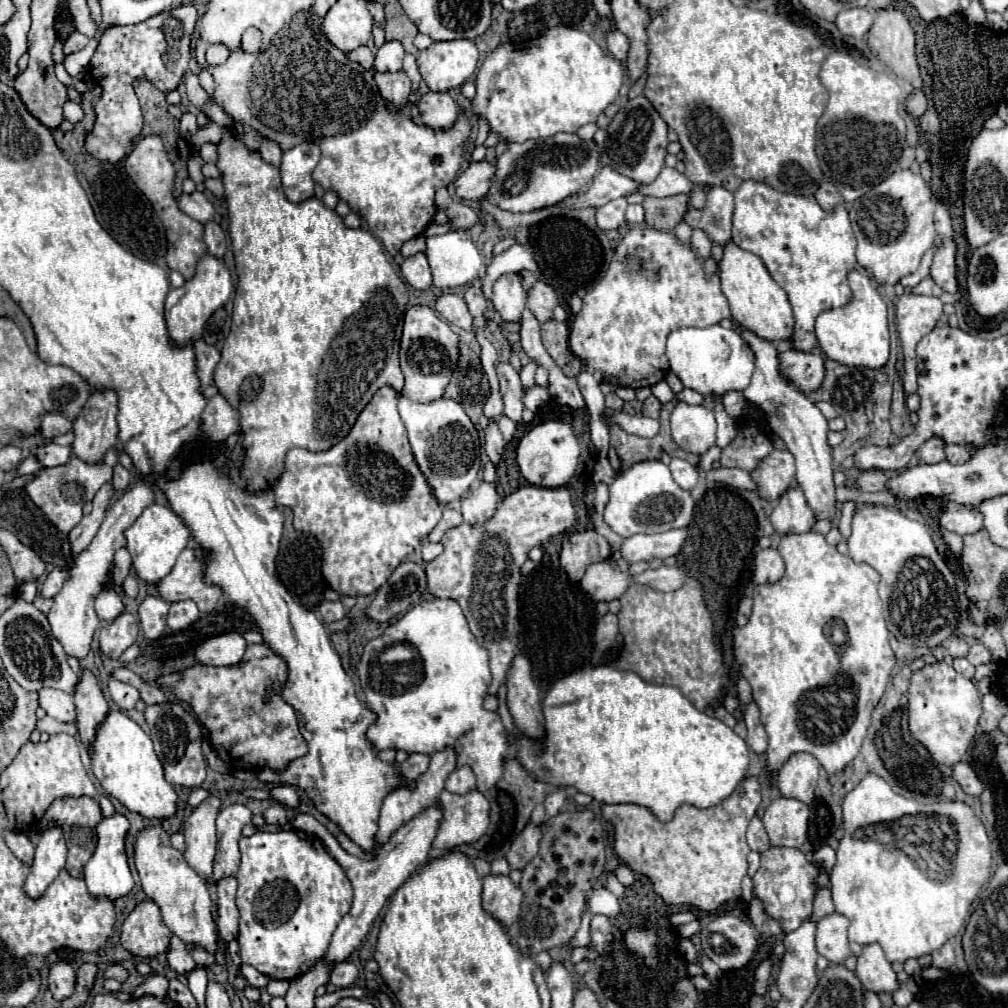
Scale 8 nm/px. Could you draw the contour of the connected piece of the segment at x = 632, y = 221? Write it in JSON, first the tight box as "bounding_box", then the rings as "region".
{"bounding_box":[627,205,645,225],"region":[[[629,205],[627,207],[627,223],[629,225],[641,225],[645,221],[645,211],[641,205]]]}

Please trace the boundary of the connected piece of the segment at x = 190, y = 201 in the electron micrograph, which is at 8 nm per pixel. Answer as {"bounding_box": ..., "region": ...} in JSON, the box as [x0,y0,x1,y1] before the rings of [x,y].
{"bounding_box":[177,191,215,223],"region":[[[193,191],[193,193],[183,193],[181,197],[177,197],[177,205],[183,213],[187,213],[189,217],[207,223],[213,219],[215,215],[215,207],[211,205],[211,201],[201,193],[201,191]]]}

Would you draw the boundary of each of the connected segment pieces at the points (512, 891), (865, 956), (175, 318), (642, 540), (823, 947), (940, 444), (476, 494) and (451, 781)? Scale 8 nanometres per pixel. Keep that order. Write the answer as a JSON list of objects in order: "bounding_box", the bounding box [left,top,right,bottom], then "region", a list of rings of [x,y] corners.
[{"bounding_box":[483,875,523,927],"region":[[[487,875],[483,879],[483,907],[505,927],[509,927],[521,911],[523,891],[507,875]]]},{"bounding_box":[855,943,897,993],"region":[[[877,943],[863,945],[855,973],[867,991],[893,993],[897,989],[895,971],[891,969],[891,963],[885,959],[883,949]]]},{"bounding_box":[165,253,233,345],"region":[[[205,253],[199,263],[197,263],[197,271],[195,277],[185,281],[183,287],[171,289],[167,299],[165,299],[165,321],[167,321],[167,329],[169,329],[169,337],[177,343],[177,345],[185,345],[197,337],[201,337],[203,327],[207,323],[207,319],[227,303],[227,299],[231,297],[233,291],[233,279],[231,279],[231,271],[225,265],[223,259],[213,257],[209,253]]]},{"bounding_box":[621,529,687,563],"region":[[[671,529],[655,535],[633,535],[621,543],[621,553],[629,563],[667,559],[681,551],[683,539],[687,539],[687,529]]]},{"bounding_box":[817,913,851,963],"region":[[[831,913],[819,919],[817,923],[817,953],[827,957],[831,963],[843,963],[851,951],[847,945],[847,917]]]},{"bounding_box":[917,437,945,463],"region":[[[941,437],[927,439],[917,449],[917,457],[923,463],[941,463],[941,461],[945,461],[945,441]]]},{"bounding_box":[461,481,499,525],"region":[[[479,481],[479,485],[475,487],[473,493],[469,493],[463,501],[461,501],[461,511],[463,511],[463,519],[471,525],[477,523],[485,523],[497,509],[499,503],[499,493],[497,493],[497,483],[487,483],[487,481]]]},{"bounding_box":[445,765,475,793],"region":[[[469,765],[457,767],[447,779],[445,779],[445,789],[451,793],[467,793],[475,789],[475,773]]]}]

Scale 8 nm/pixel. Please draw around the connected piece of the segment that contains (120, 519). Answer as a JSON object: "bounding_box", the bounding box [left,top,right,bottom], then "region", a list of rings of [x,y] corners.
{"bounding_box":[49,475,155,657],"region":[[[149,475],[143,481],[139,481],[133,489],[125,491],[123,497],[119,497],[105,513],[105,519],[99,527],[99,533],[95,535],[95,539],[91,541],[91,545],[87,547],[87,551],[81,551],[79,557],[75,557],[71,573],[67,583],[63,585],[63,589],[53,597],[53,605],[49,609],[49,623],[53,629],[53,635],[59,639],[59,643],[63,645],[65,653],[71,657],[85,657],[91,649],[91,639],[93,633],[99,627],[99,617],[95,615],[93,603],[95,597],[107,587],[109,579],[111,579],[111,567],[113,567],[113,555],[117,549],[125,547],[125,537],[123,531],[141,515],[141,511],[153,503],[153,483],[155,477]]]}

